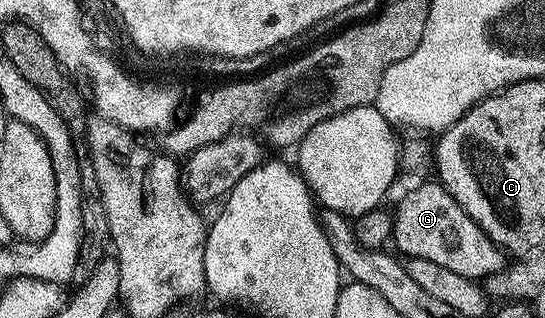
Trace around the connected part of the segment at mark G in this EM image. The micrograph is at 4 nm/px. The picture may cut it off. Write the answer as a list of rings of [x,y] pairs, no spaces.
[[[439,182],[420,184],[410,189],[401,198],[396,214],[391,219],[391,239],[404,251],[405,257],[417,256],[429,262],[438,262],[438,266],[446,266],[446,270],[454,270],[454,274],[462,274],[474,281],[493,276],[506,267],[505,253],[500,245],[495,244],[474,223],[466,210]]]

